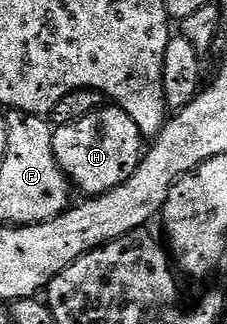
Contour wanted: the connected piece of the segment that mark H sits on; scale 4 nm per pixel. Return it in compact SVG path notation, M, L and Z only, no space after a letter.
M103 106L97 108L88 118L80 118L80 122L60 124L54 128L54 153L56 162L62 173L70 180L75 189L78 188L87 197L100 196L103 192L120 186L128 178L132 178L144 155L144 137L128 118L121 106Z

